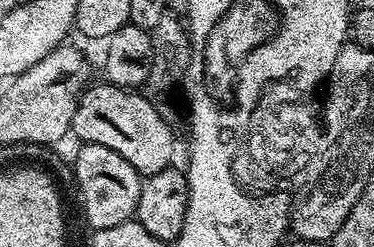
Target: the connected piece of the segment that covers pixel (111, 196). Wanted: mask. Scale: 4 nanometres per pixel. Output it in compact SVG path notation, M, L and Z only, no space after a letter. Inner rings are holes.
M85 143L79 144L77 147L79 148L78 154L75 155L74 161L72 160L74 185L76 190L78 189L79 195L82 196L82 213L86 216L87 223L90 224L89 228L91 230L107 229L131 220L138 212L143 174L138 173L136 167L132 167L132 163L128 163L128 159L124 159L124 155L116 155L116 151L111 151L109 147Z

